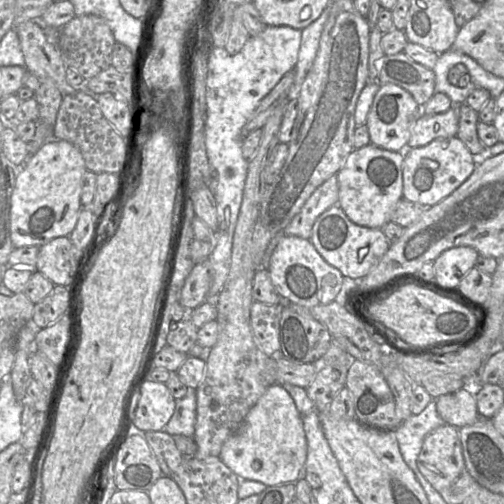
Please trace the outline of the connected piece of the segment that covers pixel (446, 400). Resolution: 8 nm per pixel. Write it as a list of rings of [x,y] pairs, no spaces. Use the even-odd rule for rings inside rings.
[[[469,386],[433,399],[439,416],[445,423],[458,429],[472,425],[481,418],[476,407],[474,390]]]

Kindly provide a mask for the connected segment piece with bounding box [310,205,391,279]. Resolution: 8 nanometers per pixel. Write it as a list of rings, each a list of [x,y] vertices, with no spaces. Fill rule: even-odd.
[[[339,205],[330,207],[316,219],[310,241],[328,264],[338,269],[344,277],[351,279],[366,276],[385,255],[391,244],[382,229],[355,224]]]

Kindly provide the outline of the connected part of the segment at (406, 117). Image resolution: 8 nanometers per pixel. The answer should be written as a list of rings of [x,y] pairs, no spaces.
[[[395,84],[380,85],[366,119],[371,144],[389,151],[403,152],[407,148],[412,128],[420,113],[422,107],[408,91]]]

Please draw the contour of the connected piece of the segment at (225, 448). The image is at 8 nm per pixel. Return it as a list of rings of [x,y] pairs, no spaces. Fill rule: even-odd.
[[[273,384],[258,399],[238,429],[222,445],[219,458],[240,479],[277,486],[298,481],[307,456],[302,417],[282,384]]]

